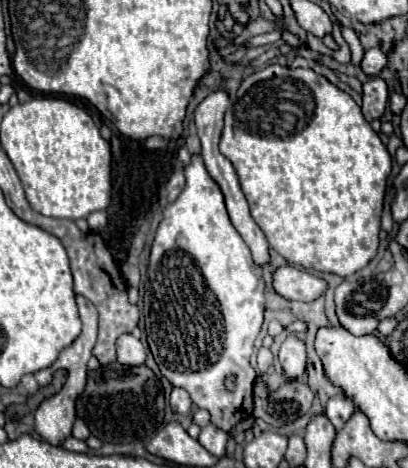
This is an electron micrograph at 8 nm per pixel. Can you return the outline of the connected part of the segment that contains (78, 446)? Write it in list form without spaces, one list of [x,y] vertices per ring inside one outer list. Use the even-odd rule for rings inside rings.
[[[69,436],[69,438],[65,438],[61,446],[63,446],[65,450],[71,450],[71,452],[89,452],[89,448],[87,448],[87,444],[85,444],[83,440],[77,440],[77,438],[73,438],[73,436]]]

